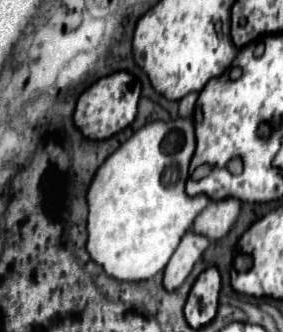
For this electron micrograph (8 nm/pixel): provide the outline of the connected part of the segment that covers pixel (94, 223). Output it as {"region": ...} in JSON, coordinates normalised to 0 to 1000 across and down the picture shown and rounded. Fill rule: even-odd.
{"region":[[[604,361],[604,367],[534,367],[484,392],[442,434],[428,434],[350,506],[322,566],[307,578],[314,657],[307,657],[307,759],[322,777],[364,801],[364,813],[413,843],[527,843],[569,819],[604,765],[618,759],[647,705],[675,687],[689,651],[739,614],[731,590],[661,590],[654,548],[668,518],[668,488],[689,458],[689,392],[682,361]]]}

